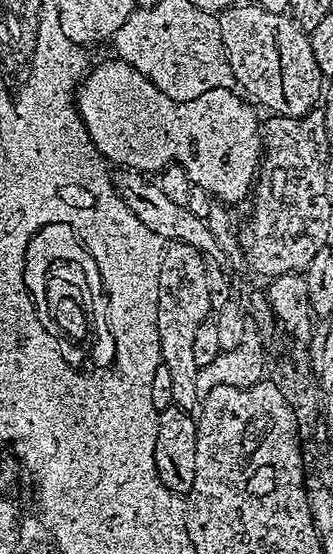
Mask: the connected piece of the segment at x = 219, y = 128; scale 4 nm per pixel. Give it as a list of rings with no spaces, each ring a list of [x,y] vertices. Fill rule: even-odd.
[[[113,61],[102,62],[95,70],[93,67],[76,87],[78,115],[86,125],[92,144],[107,163],[139,172],[161,172],[167,166],[177,164],[182,166],[193,185],[204,188],[207,194],[216,196],[217,201],[223,204],[245,203],[262,156],[260,118],[254,115],[255,107],[241,93],[233,94],[226,86],[195,98],[169,98],[165,91],[156,88],[143,74],[136,72],[129,62]]]

